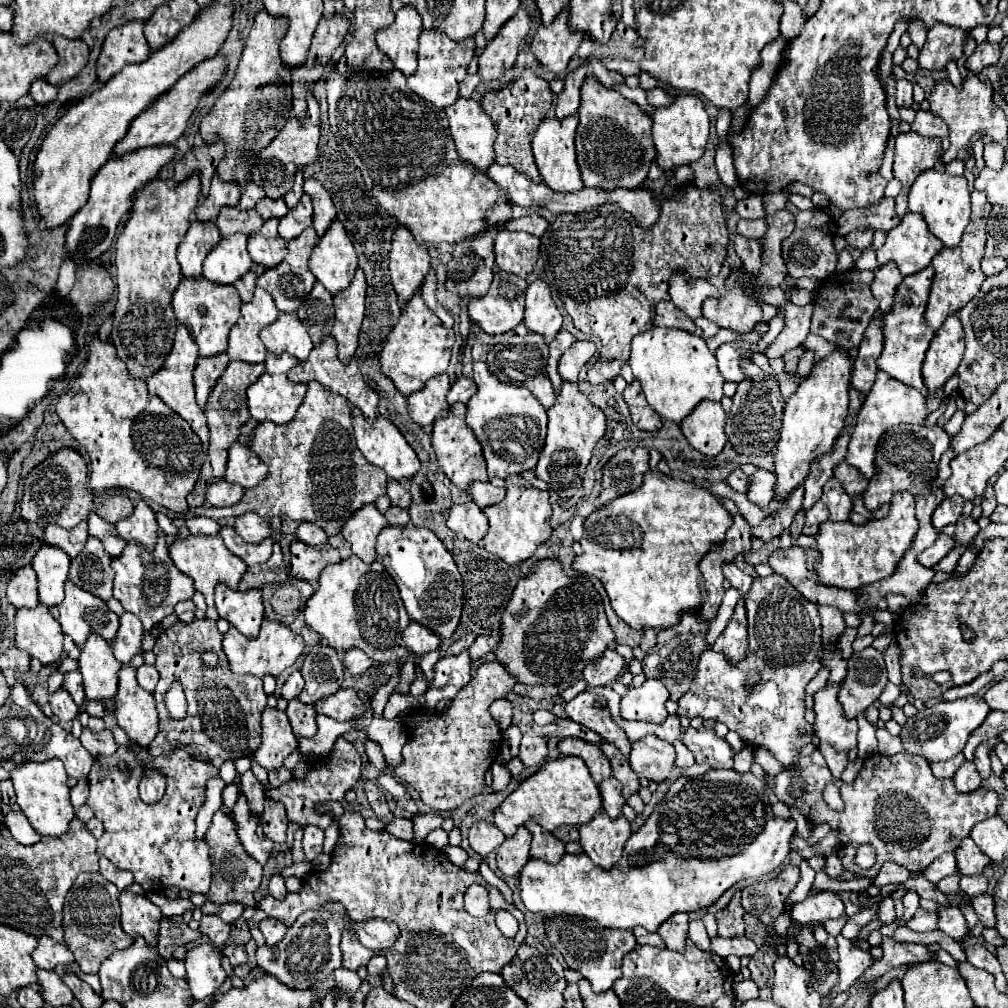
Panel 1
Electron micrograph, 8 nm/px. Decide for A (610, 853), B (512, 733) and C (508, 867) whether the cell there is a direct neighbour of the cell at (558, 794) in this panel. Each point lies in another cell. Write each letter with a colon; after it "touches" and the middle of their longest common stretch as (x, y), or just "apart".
A: touches (591, 818)
B: apart
C: touches (516, 831)

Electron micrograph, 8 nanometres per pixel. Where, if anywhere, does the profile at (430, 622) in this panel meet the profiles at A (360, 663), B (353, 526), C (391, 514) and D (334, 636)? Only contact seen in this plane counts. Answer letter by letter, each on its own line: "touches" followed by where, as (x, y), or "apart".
A: apart
B: touches (375, 541)
C: touches (398, 525)
D: touches (397, 587)

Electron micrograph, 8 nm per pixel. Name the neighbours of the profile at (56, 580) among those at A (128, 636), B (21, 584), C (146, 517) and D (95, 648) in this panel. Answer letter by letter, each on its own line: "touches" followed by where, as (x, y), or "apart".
A: apart
B: touches (36, 582)
C: apart
D: apart

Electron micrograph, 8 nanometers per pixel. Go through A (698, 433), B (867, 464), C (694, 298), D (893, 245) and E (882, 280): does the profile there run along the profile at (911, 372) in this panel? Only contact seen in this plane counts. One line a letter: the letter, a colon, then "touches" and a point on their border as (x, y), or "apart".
A: apart
B: touches (907, 385)
C: apart
D: touches (918, 271)
E: touches (892, 297)

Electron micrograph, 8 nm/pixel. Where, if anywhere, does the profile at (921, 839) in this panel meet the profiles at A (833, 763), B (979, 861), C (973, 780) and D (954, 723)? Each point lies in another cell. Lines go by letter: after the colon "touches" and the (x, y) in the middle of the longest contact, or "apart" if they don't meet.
A: touches (827, 764)
B: touches (960, 843)
C: touches (963, 791)
D: touches (917, 755)

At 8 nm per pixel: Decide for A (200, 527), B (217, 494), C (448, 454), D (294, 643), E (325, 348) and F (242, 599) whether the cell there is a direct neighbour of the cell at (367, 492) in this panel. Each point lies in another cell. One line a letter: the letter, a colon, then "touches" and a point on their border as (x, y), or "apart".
A: touches (208, 517)
B: touches (226, 506)
C: apart
D: apart
E: touches (331, 390)
F: apart

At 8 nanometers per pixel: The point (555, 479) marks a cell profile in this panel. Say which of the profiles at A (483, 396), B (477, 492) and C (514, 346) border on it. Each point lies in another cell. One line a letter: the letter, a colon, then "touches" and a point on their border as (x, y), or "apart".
A: touches (544, 439)
B: apart
C: touches (554, 401)

